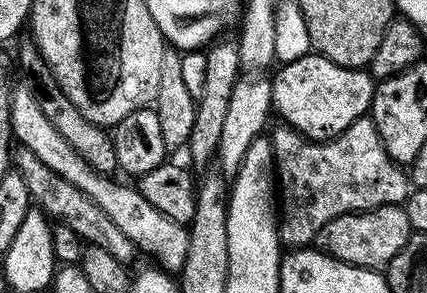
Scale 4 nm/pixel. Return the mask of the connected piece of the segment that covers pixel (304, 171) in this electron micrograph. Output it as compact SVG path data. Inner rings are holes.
M370 116L358 117L357 120L350 125L341 135L334 137L332 141L309 141L302 133L290 127L282 127L283 129L272 128L269 136L273 143L273 155L275 156L275 175L277 178L277 201L281 206L281 216L278 218L279 223L279 239L284 246L287 247L307 247L318 238L321 227L325 227L325 223L329 223L329 219L337 219L337 215L345 215L346 213L360 213L366 209L376 209L382 205L403 205L409 196L409 177L405 172L404 166L398 165L389 155L389 151L385 151L385 143L381 143L381 135L377 135L377 127L372 123Z

